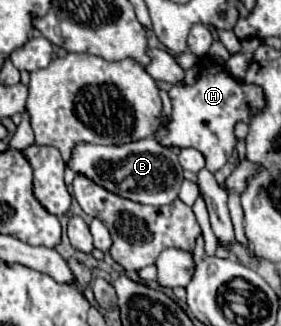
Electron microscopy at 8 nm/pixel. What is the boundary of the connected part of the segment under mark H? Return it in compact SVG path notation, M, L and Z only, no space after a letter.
M206 56L204 68L194 86L174 86L168 94L172 100L172 120L168 124L168 134L156 138L164 146L200 150L206 158L206 169L210 172L220 170L228 162L236 146L234 124L238 120L248 120L250 112L256 112L264 106L262 90L258 86L232 78L210 56Z

